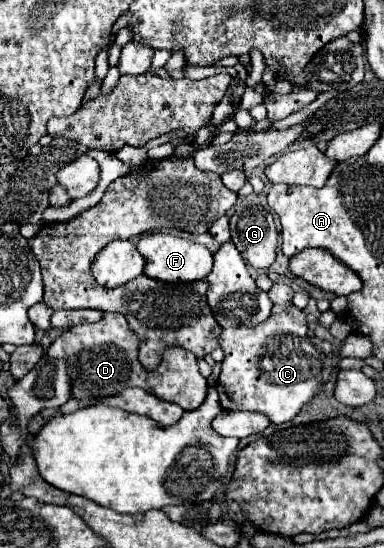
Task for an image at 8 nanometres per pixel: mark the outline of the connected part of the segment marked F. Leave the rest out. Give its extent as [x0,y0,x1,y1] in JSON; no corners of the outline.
[136,234,212,282]

